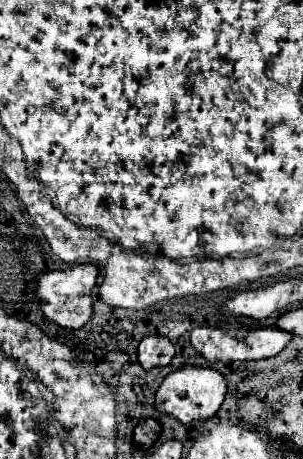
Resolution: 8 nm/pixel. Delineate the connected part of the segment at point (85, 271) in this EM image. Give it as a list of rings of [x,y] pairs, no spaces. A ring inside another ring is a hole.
[[[76,265],[66,271],[48,271],[38,277],[36,295],[40,297],[40,307],[44,315],[58,323],[60,327],[80,329],[92,317],[92,289],[96,285],[98,269],[94,265]]]

